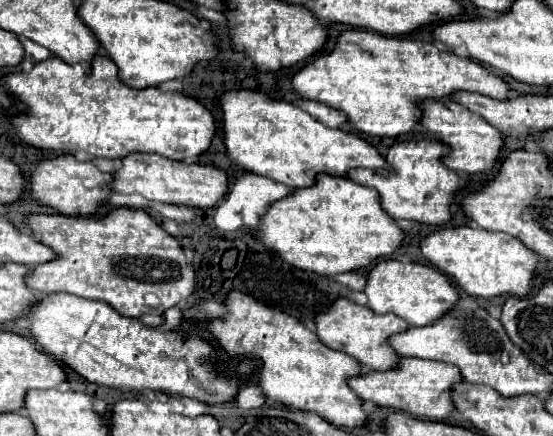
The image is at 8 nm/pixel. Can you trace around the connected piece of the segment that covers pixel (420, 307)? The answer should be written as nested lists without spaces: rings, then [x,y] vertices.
[[[397,259],[377,261],[367,271],[367,283],[363,293],[367,295],[369,307],[375,313],[395,313],[413,327],[437,321],[445,313],[445,309],[451,309],[459,299],[453,283],[441,271],[419,263],[403,263]]]

